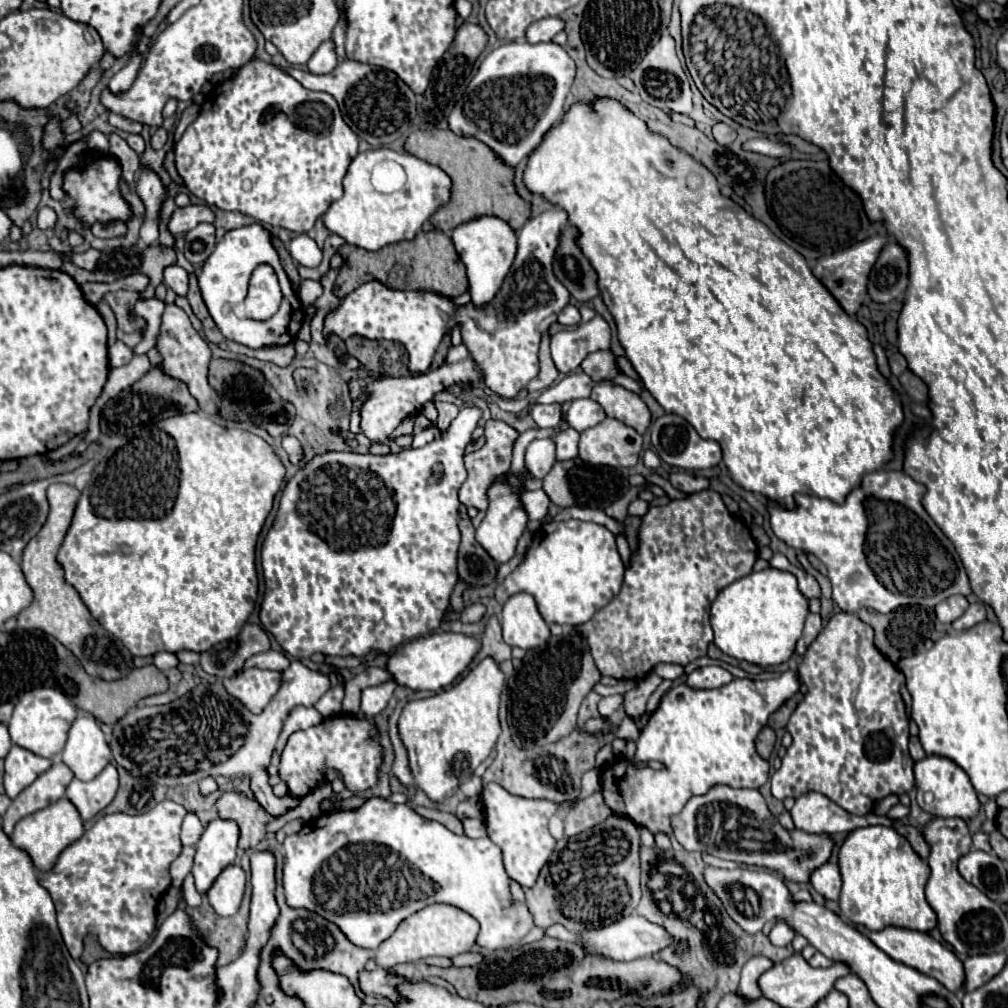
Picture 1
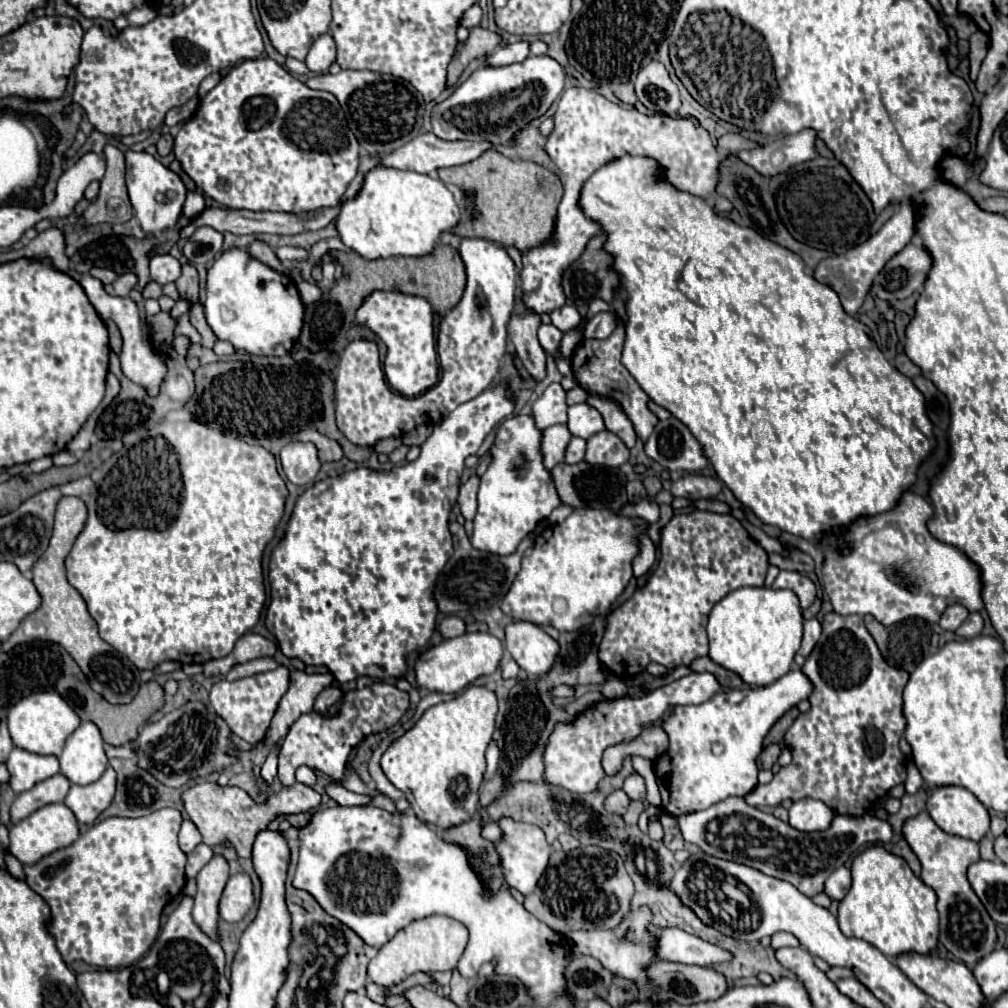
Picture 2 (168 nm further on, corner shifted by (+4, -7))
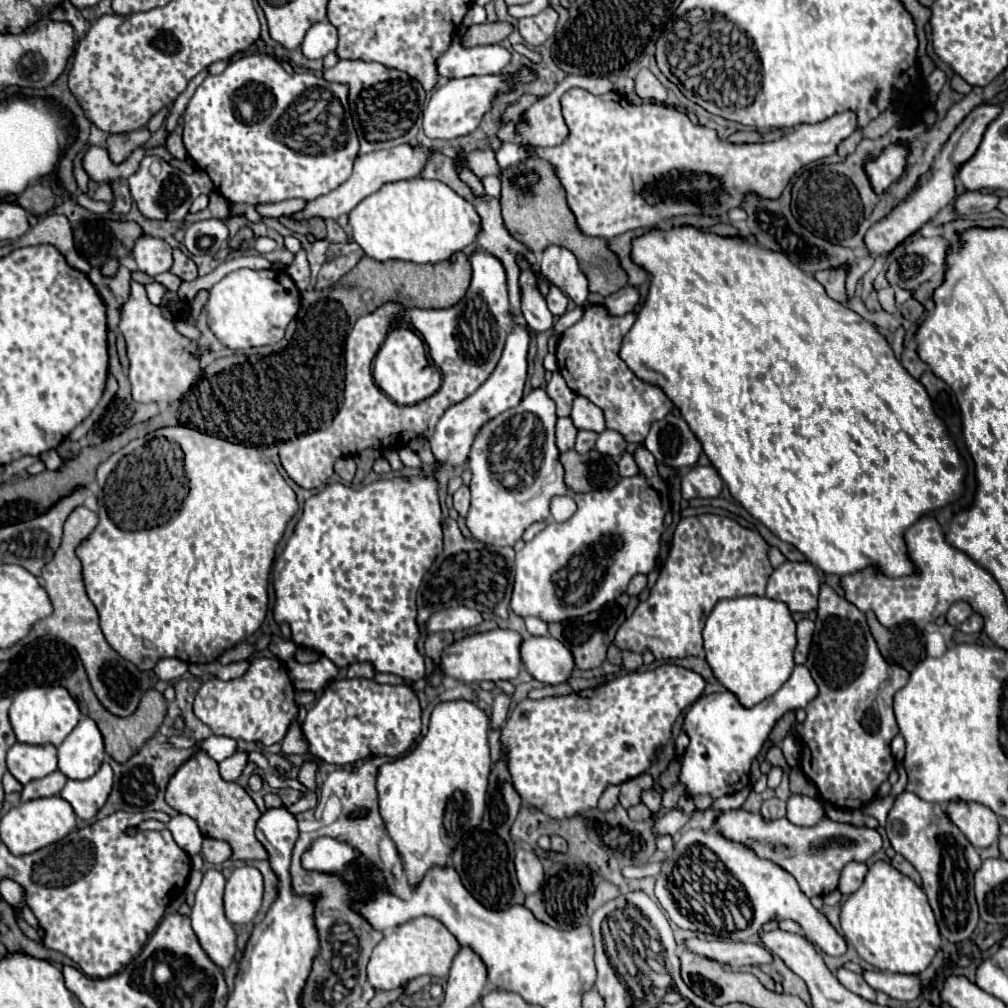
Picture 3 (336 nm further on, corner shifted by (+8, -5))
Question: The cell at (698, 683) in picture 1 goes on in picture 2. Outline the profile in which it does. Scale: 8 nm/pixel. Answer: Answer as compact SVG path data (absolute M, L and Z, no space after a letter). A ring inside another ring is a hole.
M691 672L689 676L683 676L663 688L657 688L655 692L651 692L645 698L633 700L633 698L617 698L617 700L609 700L609 702L599 702L593 708L587 710L587 714L577 716L575 722L571 724L557 724L543 762L545 762L545 772L543 778L547 782L553 784L561 784L563 788L571 790L571 792L591 792L595 790L597 782L605 776L603 768L601 768L601 754L607 746L615 744L615 742L629 742L631 738L635 738L641 732L641 724L651 724L655 720L661 720L661 716L665 714L665 710L669 706L677 706L677 704L701 704L705 700L709 700L713 694L717 694L721 690L717 678L713 674L699 674L699 672Z

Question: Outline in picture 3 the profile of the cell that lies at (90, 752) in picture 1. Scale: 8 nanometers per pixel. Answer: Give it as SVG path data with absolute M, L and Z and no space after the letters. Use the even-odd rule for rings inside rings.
M81 718L81 724L77 724L77 728L73 728L73 732L59 746L59 770L71 780L85 780L99 770L103 756L105 756L103 736L97 724L91 718Z

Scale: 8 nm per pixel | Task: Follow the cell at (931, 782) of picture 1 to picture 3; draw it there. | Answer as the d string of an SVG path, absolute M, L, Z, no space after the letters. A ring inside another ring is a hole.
M949 802L945 812L975 848L987 848L999 840L999 818L983 804Z

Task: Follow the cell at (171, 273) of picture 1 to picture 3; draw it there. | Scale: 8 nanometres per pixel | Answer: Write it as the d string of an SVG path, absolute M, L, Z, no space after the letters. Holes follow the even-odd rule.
M143 234L141 238L135 240L131 256L137 262L137 268L141 272L145 272L149 276L157 276L171 268L171 264L173 264L171 252L173 250L165 240Z

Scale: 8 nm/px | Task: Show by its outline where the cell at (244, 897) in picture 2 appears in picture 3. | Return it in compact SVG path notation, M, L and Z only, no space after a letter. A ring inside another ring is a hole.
M253 866L237 868L225 886L225 914L233 924L247 924L255 918L263 898L263 876Z

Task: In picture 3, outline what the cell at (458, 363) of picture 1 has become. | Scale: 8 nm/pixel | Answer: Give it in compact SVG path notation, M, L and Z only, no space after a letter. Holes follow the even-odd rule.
M483 250L475 252L469 262L473 266L473 278L467 290L469 298L465 296L459 304L447 310L421 310L407 308L401 302L385 302L355 322L345 342L345 400L331 426L278 443L283 468L301 488L323 488L333 476L335 460L341 456L355 456L367 448L377 446L381 450L401 448L419 436L431 438L433 428L443 412L471 396L491 376L501 358L505 338L513 322L507 298L505 270L495 256ZM395 326L409 326L415 330L425 340L431 362L443 374L441 388L433 396L413 406L399 406L385 394L379 394L379 388L371 376L373 358L389 330Z

